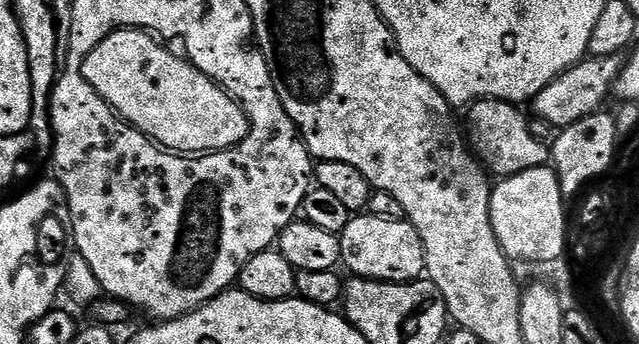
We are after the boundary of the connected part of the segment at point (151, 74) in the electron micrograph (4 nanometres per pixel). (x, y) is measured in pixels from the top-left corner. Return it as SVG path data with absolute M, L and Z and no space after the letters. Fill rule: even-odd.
M116 30L98 44L83 62L81 74L95 88L118 115L127 121L132 118L150 134L174 148L214 148L226 146L249 132L249 120L240 103L223 90L209 76L181 55L176 56L169 47L164 47L147 31Z

